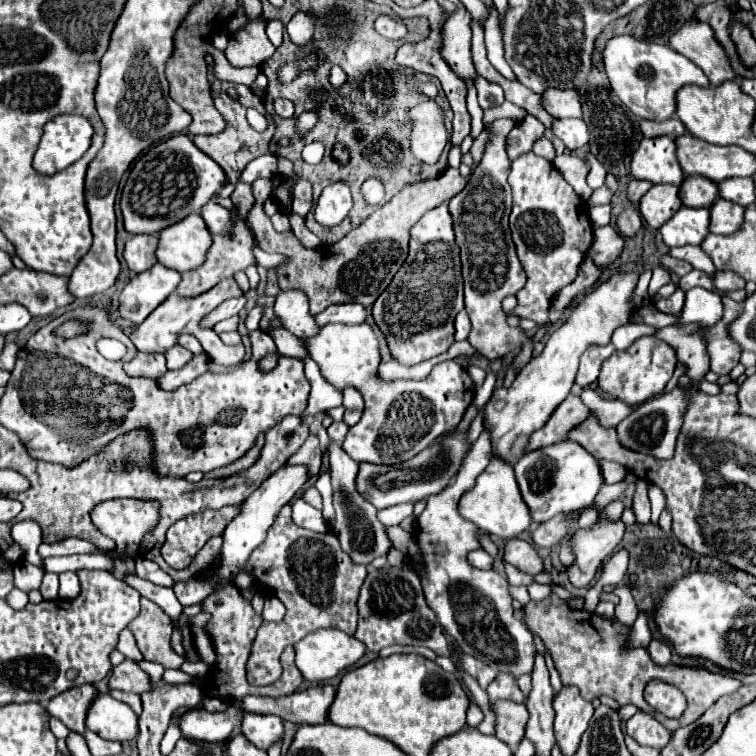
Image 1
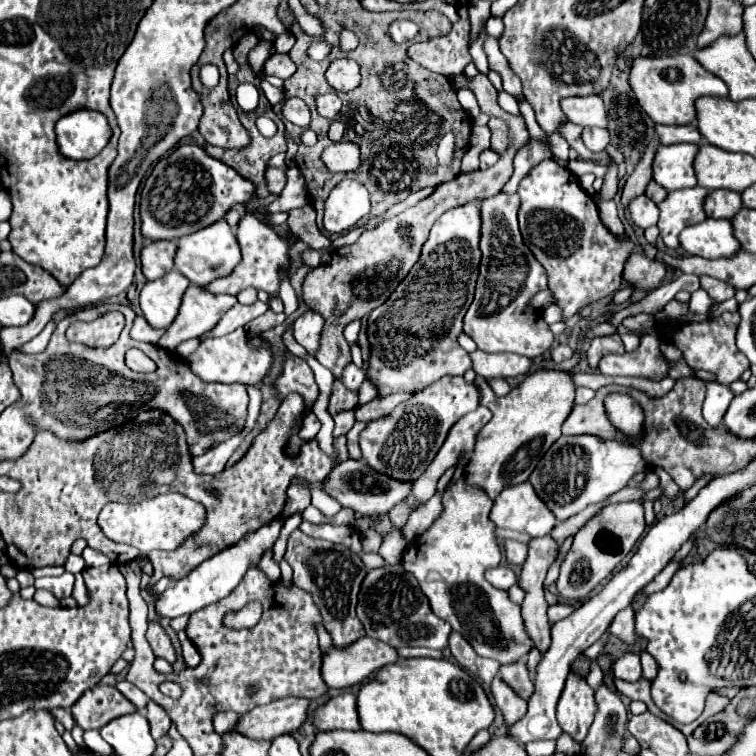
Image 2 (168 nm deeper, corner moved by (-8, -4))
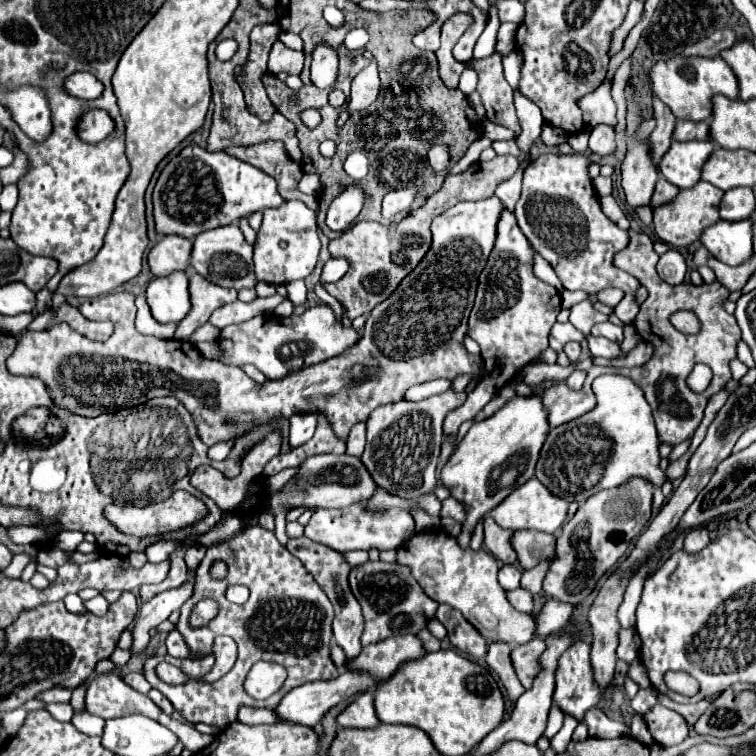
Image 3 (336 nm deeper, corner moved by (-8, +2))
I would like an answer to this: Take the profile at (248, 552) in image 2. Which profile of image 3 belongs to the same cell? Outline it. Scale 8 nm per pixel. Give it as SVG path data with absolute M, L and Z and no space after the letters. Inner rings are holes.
M190 577L180 587L164 591L164 593L158 593L150 601L142 603L140 615L138 615L136 625L132 629L134 645L132 645L130 651L132 653L142 651L146 647L146 643L150 641L148 631L154 629L154 627L158 627L162 621L166 621L172 611L180 611L180 607L192 597L192 593L194 593L194 577Z

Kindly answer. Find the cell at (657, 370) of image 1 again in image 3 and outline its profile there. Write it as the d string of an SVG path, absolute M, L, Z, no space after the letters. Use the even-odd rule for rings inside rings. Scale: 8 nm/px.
M588 335L588 347L594 357L604 357L604 359L624 359L626 357L626 353L620 349L618 343L612 343L604 337Z

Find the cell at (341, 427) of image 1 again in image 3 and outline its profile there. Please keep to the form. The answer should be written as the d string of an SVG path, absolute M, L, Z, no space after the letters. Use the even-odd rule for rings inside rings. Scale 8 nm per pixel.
M356 423L348 435L348 449L346 453L354 455L354 457L360 457L362 451L364 451L364 443L366 443L366 427L364 423Z

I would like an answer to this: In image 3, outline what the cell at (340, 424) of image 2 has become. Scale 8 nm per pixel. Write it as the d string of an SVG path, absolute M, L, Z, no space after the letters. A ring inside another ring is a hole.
M318 282L315 285L315 293L324 303L328 304L333 309L336 320L341 322L343 313L343 307L341 303L328 294L321 282Z

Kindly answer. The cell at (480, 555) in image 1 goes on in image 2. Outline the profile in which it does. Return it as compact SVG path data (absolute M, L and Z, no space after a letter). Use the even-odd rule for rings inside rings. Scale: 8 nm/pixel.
M498 565L498 567L494 567L494 569L488 569L488 571L486 571L486 579L488 579L494 587L504 589L504 591L508 591L512 585L518 583L516 573L514 573L510 567L502 567L502 565Z

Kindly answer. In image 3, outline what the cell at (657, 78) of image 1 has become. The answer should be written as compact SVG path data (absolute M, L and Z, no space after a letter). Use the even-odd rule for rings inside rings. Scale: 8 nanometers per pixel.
M672 57L668 61L658 61L650 73L650 85L652 85L652 95L664 101L670 111L678 119L688 119L688 121L704 121L712 113L712 97L716 93L722 93L730 99L738 97L738 81L732 69L720 59L720 57Z

